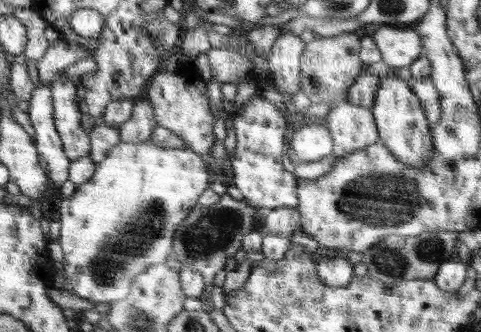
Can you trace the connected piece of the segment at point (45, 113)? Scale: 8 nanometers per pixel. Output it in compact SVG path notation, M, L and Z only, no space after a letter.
M41 83L34 89L29 101L28 115L35 130L39 154L49 166L48 172L54 181L52 188L56 195L59 195L61 185L68 179L71 161L65 155L61 139L55 129L50 85Z

